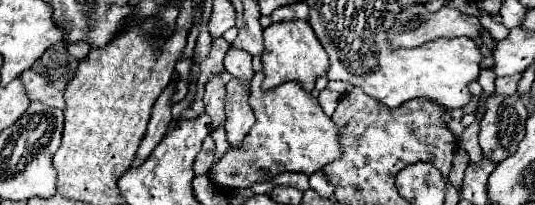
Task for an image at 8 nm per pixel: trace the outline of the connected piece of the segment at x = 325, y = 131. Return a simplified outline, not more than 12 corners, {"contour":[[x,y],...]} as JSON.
{"contour":[[299,82],[265,90],[257,122],[209,170],[251,188],[339,158],[339,132]]}

